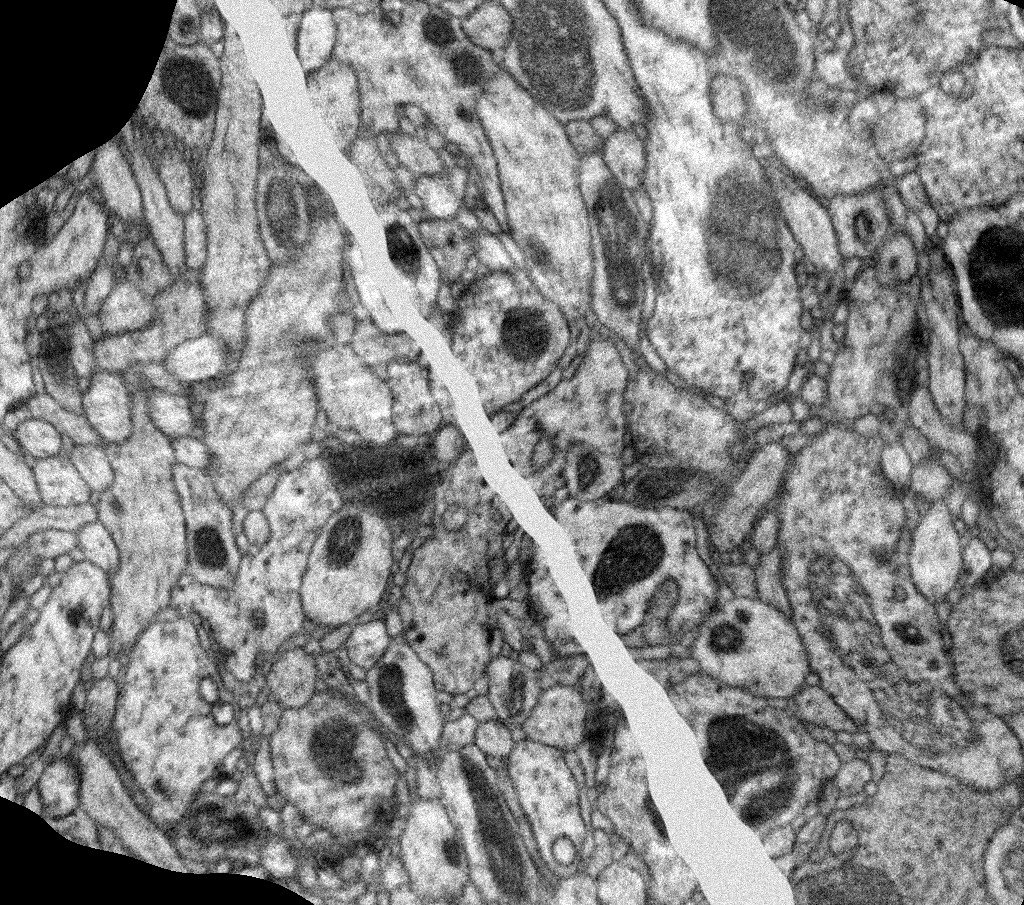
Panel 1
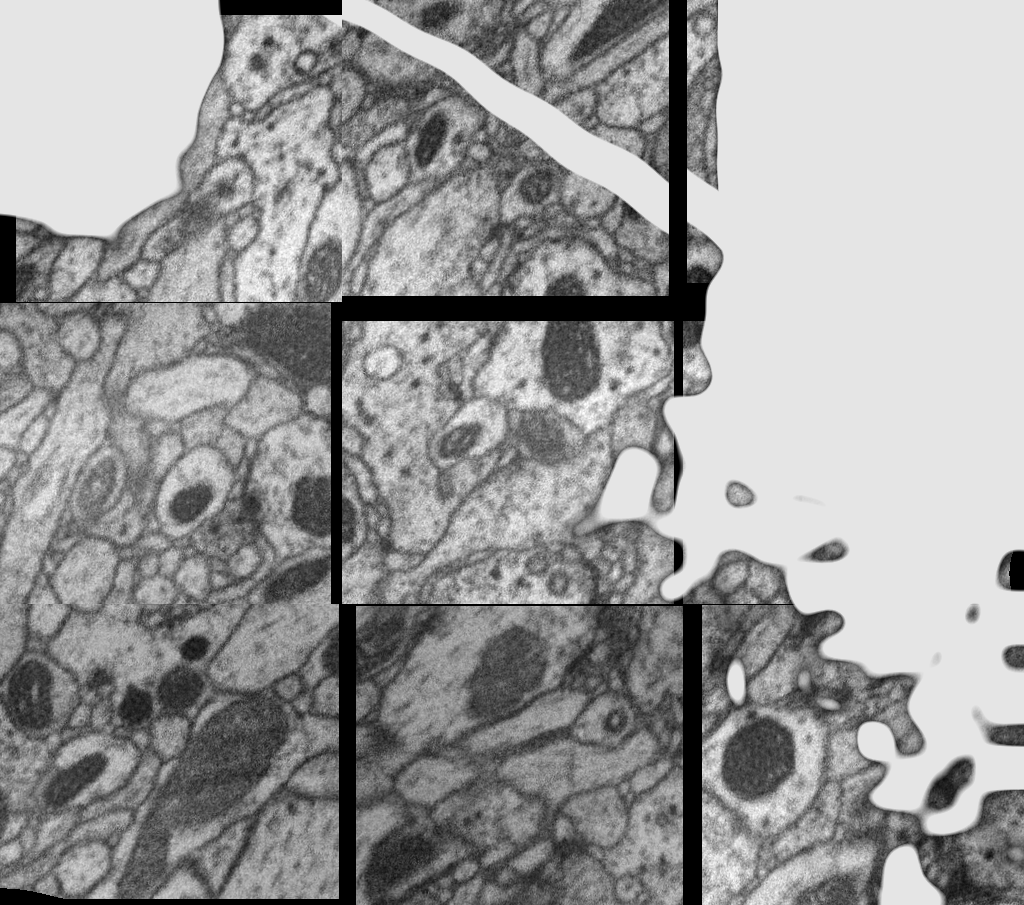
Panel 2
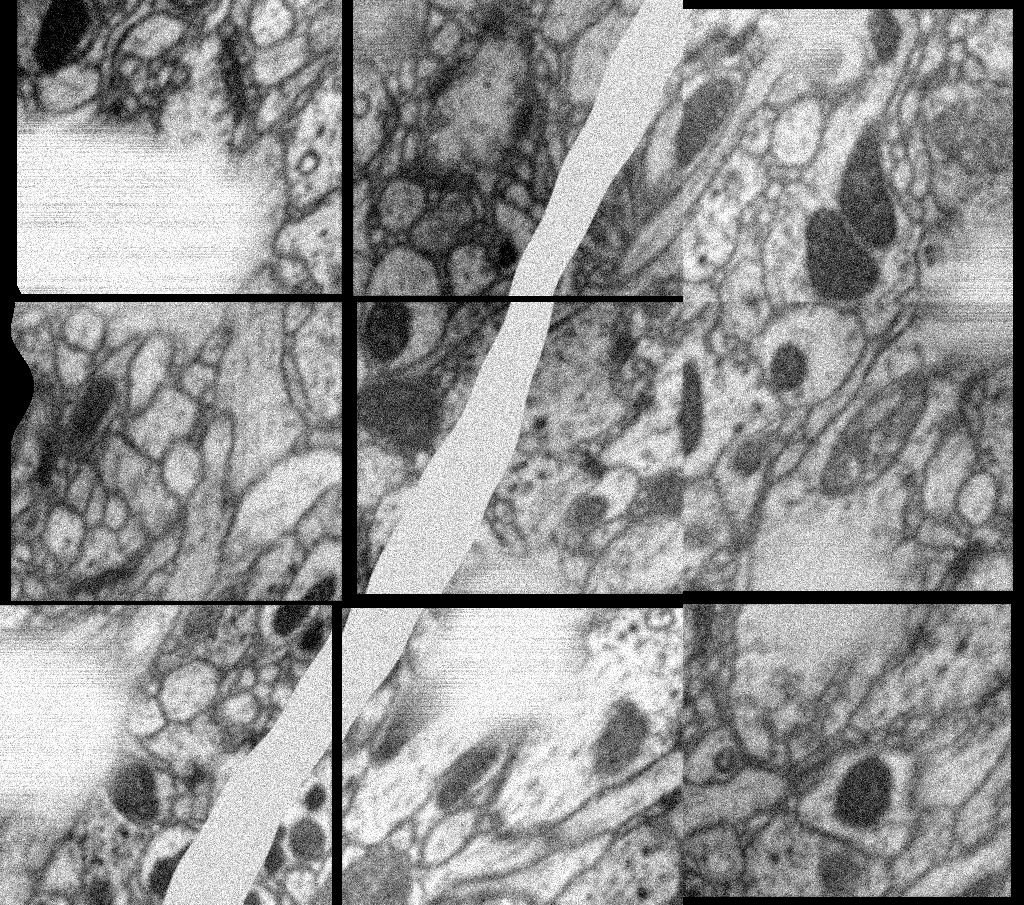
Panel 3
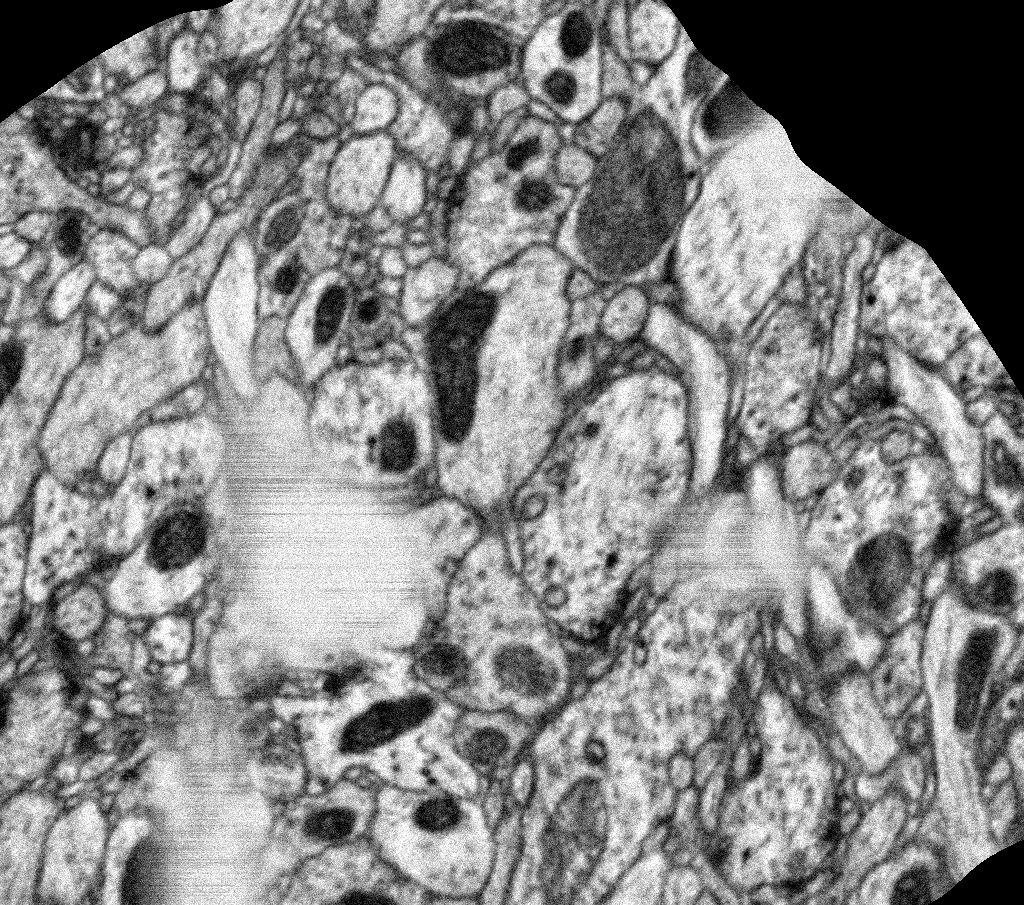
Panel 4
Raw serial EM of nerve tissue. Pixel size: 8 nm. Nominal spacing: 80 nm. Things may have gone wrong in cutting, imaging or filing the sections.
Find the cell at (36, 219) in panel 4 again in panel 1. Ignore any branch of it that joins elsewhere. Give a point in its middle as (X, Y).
(43, 407)

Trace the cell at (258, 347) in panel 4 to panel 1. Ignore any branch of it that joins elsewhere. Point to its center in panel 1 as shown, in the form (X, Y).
(378, 348)

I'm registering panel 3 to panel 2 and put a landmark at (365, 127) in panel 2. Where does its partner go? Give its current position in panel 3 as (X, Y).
(434, 230)

